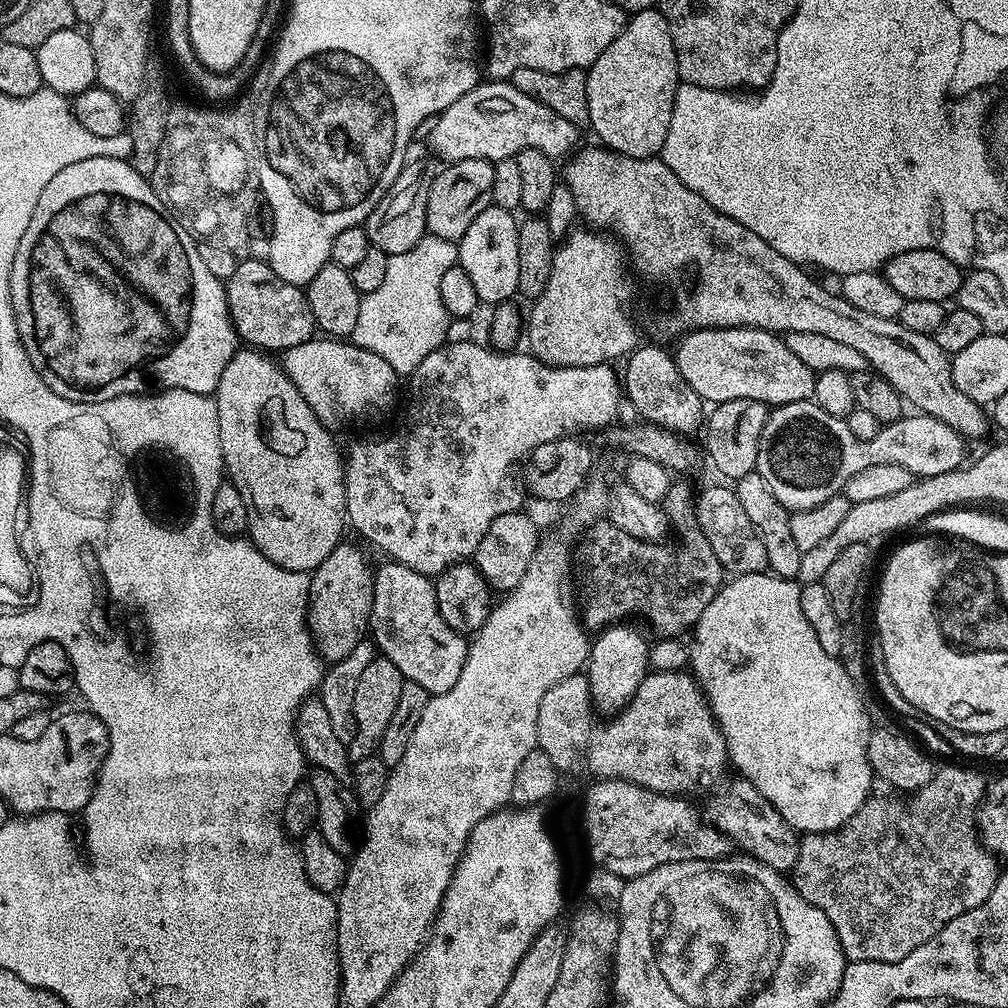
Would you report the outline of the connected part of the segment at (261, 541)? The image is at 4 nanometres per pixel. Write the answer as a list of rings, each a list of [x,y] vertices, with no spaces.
[[[240,350],[237,351],[234,358],[222,370],[222,378],[218,382],[214,393],[216,409],[218,410],[218,430],[220,431],[220,441],[222,442],[222,458],[224,459],[224,471],[227,479],[246,498],[246,510],[248,511],[248,530],[247,535],[250,537],[253,546],[260,551],[270,562],[282,566],[291,572],[306,572],[311,574],[326,558],[336,549],[337,544],[341,543],[340,536],[346,532],[346,486],[344,485],[344,460],[342,452],[336,449],[336,440],[331,431],[324,427],[324,423],[306,406],[306,398],[298,394],[298,386],[290,382],[290,378],[280,367],[279,363],[271,355],[265,354],[260,350]]]

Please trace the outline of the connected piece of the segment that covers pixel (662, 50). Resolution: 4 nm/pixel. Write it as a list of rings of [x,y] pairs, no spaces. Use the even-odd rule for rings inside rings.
[[[659,7],[642,8],[633,11],[627,17],[622,34],[618,34],[618,38],[614,38],[614,42],[610,42],[610,46],[606,46],[606,50],[602,50],[602,54],[598,54],[598,58],[593,62],[592,67],[587,69],[588,81],[586,82],[586,98],[590,102],[590,118],[588,119],[591,131],[596,131],[596,136],[603,147],[618,152],[622,156],[630,158],[642,158],[650,160],[659,157],[664,150],[666,142],[666,130],[670,130],[670,114],[674,114],[674,98],[676,97],[676,89],[680,87],[682,81],[678,74],[678,62],[676,61],[676,51],[674,50],[674,42],[670,38],[670,26],[666,22],[666,18],[660,13]]]

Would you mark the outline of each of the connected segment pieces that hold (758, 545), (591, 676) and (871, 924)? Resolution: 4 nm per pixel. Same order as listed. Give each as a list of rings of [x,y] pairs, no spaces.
[[[731,487],[702,489],[695,497],[694,511],[696,525],[702,530],[706,542],[710,542],[710,550],[714,550],[714,558],[718,558],[725,573],[745,576],[768,568],[762,538],[756,536],[754,526],[750,526],[750,522],[744,517],[742,502],[738,502]]]
[[[621,622],[603,629],[600,636],[591,641],[588,650],[586,675],[592,703],[600,714],[615,714],[625,708],[634,698],[638,686],[650,671],[648,662],[648,649],[650,640],[647,640],[636,628],[631,628],[631,623]]]
[[[937,767],[932,773],[930,782],[922,786],[919,792],[909,795],[907,798],[891,800],[888,796],[876,796],[865,800],[859,810],[836,832],[809,832],[799,841],[797,860],[790,871],[790,883],[796,893],[810,906],[818,906],[826,918],[830,918],[830,926],[838,934],[838,942],[842,946],[845,957],[849,961],[873,960],[874,962],[898,962],[910,954],[918,946],[930,942],[946,922],[958,918],[958,914],[966,914],[966,910],[974,910],[974,906],[982,906],[986,898],[990,898],[990,890],[994,890],[998,875],[997,861],[993,859],[987,848],[980,842],[978,829],[974,823],[974,810],[979,809],[980,801],[984,798],[986,780],[967,772],[964,768],[940,768]]]

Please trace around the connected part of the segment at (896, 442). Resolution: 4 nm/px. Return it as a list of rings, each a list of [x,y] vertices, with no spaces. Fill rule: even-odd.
[[[803,400],[777,404],[769,411],[766,426],[762,426],[762,438],[758,442],[755,472],[762,474],[766,486],[770,486],[770,494],[774,494],[774,498],[778,498],[782,506],[797,512],[822,506],[822,502],[841,495],[846,482],[854,478],[858,470],[866,470],[866,466],[897,464],[916,478],[954,471],[965,463],[964,444],[966,444],[965,437],[960,436],[958,430],[954,430],[946,422],[940,422],[938,418],[923,414],[905,414],[893,424],[880,427],[874,438],[859,440],[854,438],[854,434],[850,434],[847,419],[826,414],[826,410],[822,410],[812,400]]]

